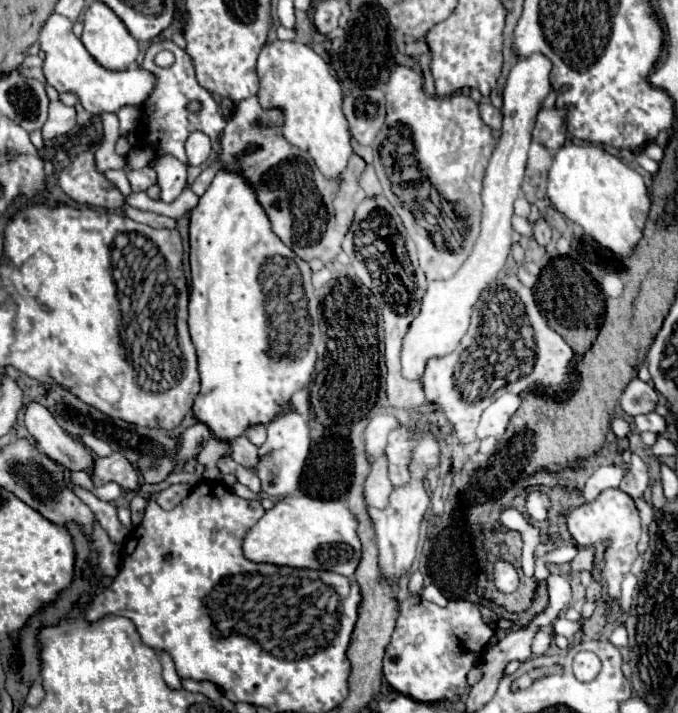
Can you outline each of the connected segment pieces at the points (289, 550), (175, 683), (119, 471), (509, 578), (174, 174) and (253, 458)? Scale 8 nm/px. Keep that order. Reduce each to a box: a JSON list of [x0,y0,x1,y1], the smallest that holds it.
[[243,496,361,576],[159,650,181,690],[93,452,139,490],[493,560,519,592],[155,156,187,202],[231,436,259,470]]

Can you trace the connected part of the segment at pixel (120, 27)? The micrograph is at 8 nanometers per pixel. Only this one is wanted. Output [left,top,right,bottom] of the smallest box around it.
[81,2,139,70]

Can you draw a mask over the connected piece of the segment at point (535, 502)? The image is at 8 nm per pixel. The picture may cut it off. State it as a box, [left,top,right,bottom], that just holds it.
[527,490,549,520]

